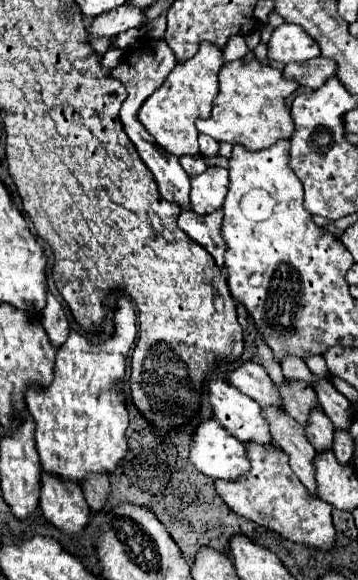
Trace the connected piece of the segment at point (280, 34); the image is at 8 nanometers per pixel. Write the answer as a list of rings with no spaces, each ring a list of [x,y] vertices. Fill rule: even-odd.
[[[284,23],[274,29],[268,41],[268,59],[282,63],[302,63],[320,55],[320,49],[312,37],[308,37],[298,25]]]

